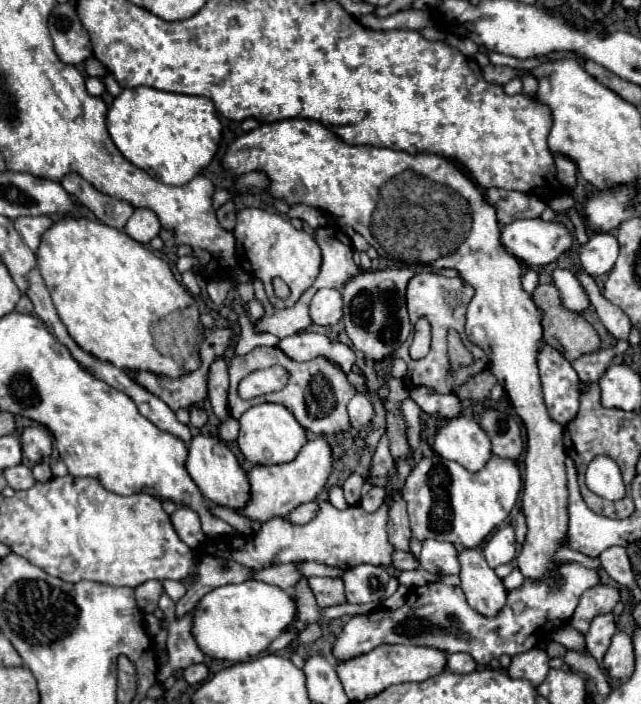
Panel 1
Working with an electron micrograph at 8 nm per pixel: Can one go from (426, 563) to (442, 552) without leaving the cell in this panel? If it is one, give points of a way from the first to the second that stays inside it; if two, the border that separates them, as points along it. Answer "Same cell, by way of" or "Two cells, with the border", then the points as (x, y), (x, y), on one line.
Same cell, by way of (430, 553)

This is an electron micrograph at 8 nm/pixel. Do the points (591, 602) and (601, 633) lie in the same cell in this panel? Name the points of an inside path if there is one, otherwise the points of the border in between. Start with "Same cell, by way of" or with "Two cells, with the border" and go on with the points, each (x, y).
Two cells, with the border (585, 634), (589, 631), (592, 621), (598, 615), (614, 613)

